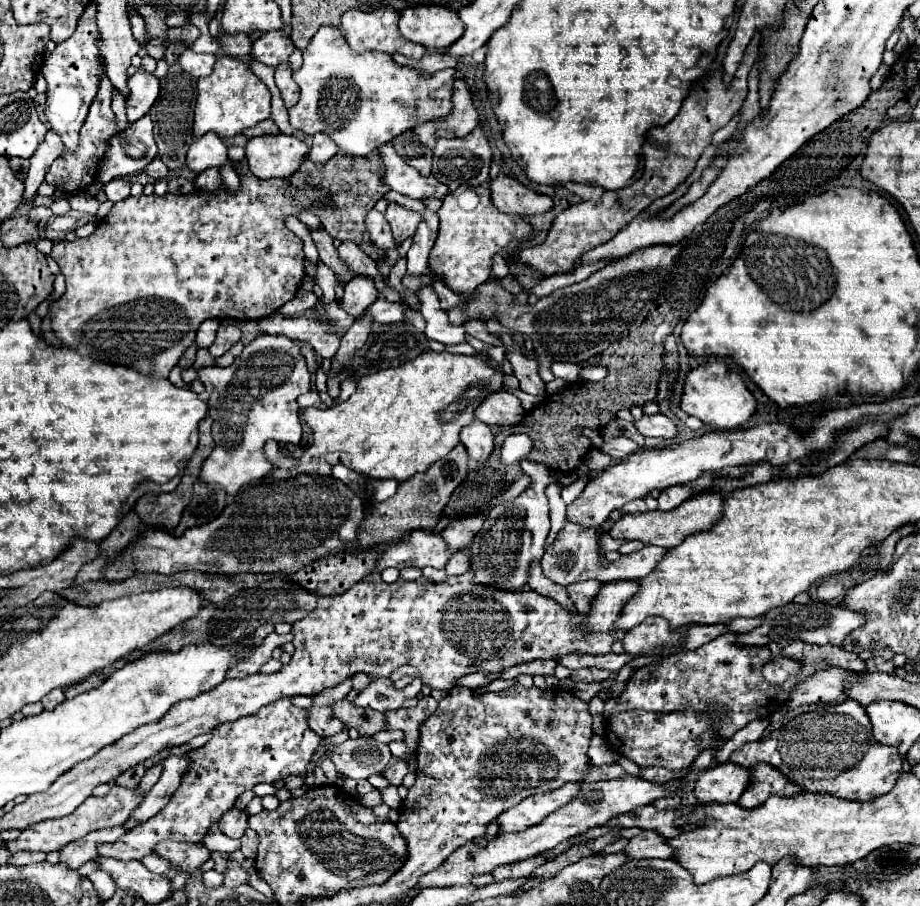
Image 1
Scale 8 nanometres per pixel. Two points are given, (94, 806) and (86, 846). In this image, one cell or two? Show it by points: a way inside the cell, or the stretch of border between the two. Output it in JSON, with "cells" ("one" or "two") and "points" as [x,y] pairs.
{"cells":"two","points":[[60,852],[65,845],[77,841],[77,839],[81,839],[81,837],[85,837],[85,835],[93,831],[123,826]]}

